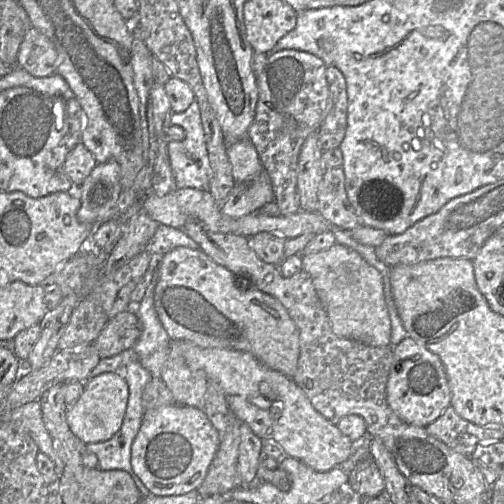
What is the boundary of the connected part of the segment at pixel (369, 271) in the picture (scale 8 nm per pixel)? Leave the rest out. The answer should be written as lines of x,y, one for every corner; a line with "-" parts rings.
335,243
331,248
300,255
303,270
312,279
316,293
330,320
333,333
342,339
372,347
391,345
391,322
381,273
356,251

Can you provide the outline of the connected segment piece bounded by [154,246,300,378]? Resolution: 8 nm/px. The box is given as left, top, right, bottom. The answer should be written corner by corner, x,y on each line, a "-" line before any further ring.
199,248
172,249
160,259
158,274
155,309
171,340
248,352
266,367
294,376
300,355
299,330
278,299
241,282

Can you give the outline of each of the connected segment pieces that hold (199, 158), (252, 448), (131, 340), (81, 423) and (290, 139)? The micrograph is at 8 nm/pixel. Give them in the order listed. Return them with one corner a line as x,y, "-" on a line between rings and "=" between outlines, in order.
195,99
182,113
171,111
170,122
182,127
185,132
182,140
172,140
168,143
170,165
177,187
208,190
211,167
197,100
=
246,423
240,425
240,444
237,459
239,487
247,487
255,478
259,462
263,459
263,440
=
131,308
110,318
93,344
100,358
108,358
122,352
133,351
132,347
141,332
140,319
=
120,371
89,377
84,382
80,398
75,404
68,406
66,420
70,430
85,444
107,441
122,425
128,394
128,385
=
284,49
269,52
263,71
257,76
258,101
255,117
248,129
247,137
256,147
263,168
267,171
282,215
301,210
297,190
299,153
306,138
318,131
328,111
329,86
326,78
327,66
319,57
300,50

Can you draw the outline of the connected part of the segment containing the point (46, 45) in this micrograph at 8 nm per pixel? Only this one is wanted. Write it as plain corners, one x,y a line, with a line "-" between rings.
31,27
20,44
17,67
36,78
56,74
58,53
54,44
40,31

